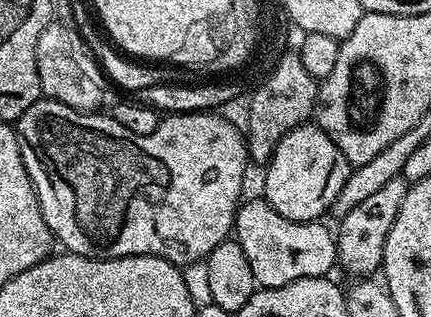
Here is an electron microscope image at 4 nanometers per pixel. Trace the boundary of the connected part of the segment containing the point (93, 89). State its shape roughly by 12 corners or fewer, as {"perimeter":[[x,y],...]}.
{"perimeter":[[49,22],[36,63],[45,99],[103,107],[106,75],[74,25]]}

